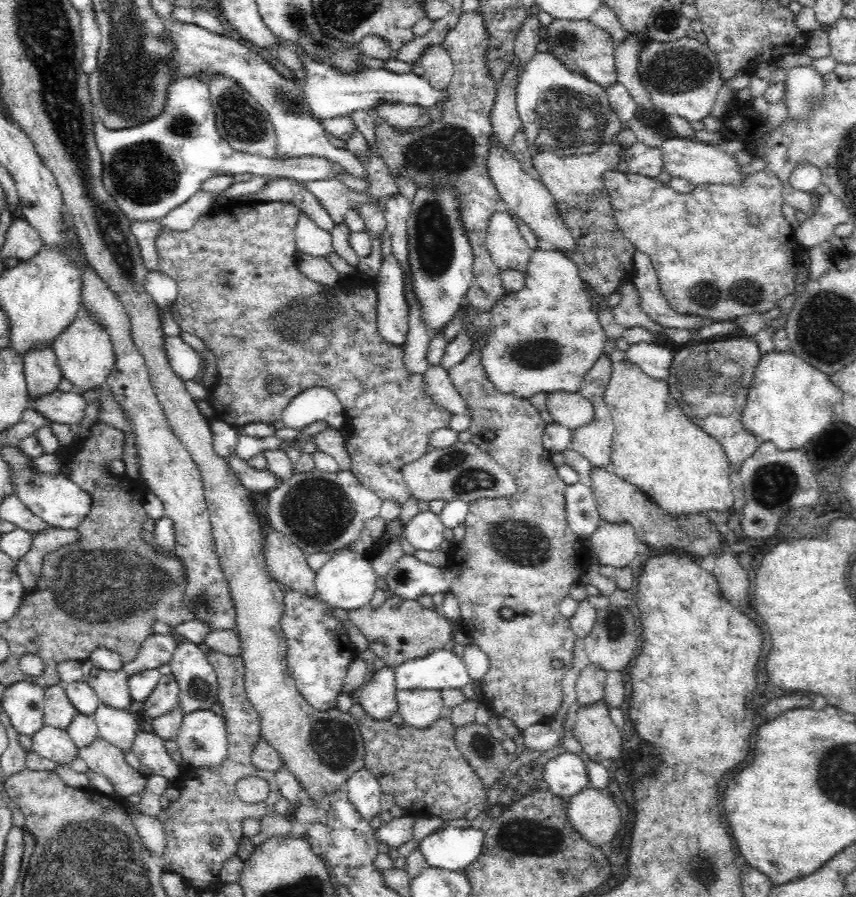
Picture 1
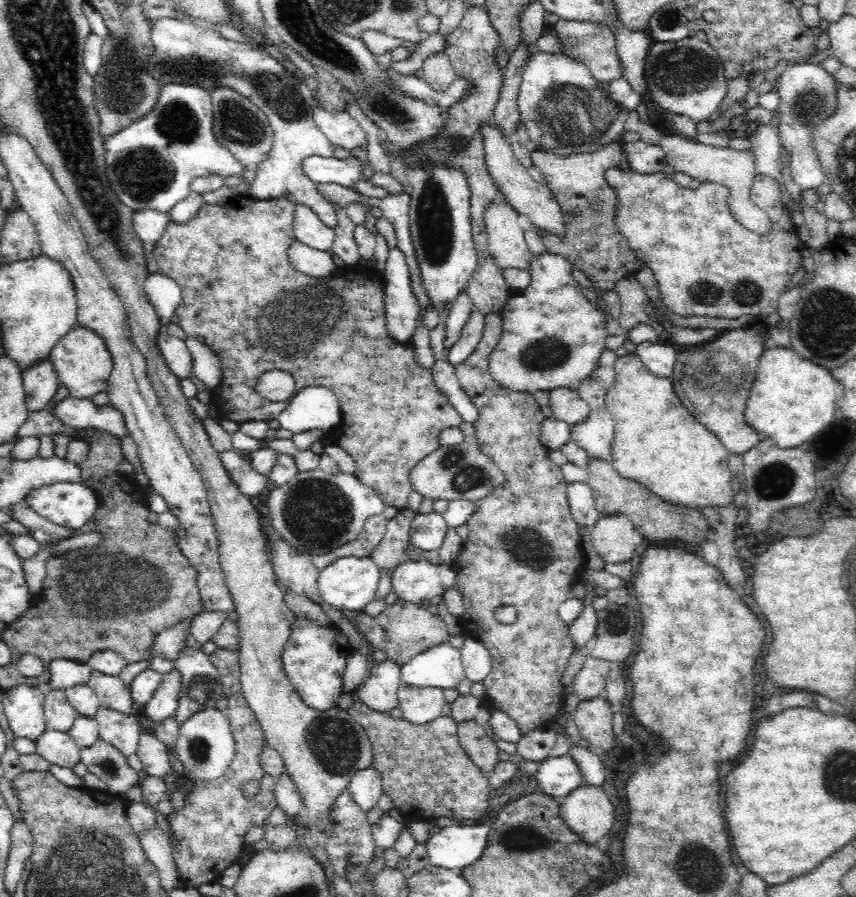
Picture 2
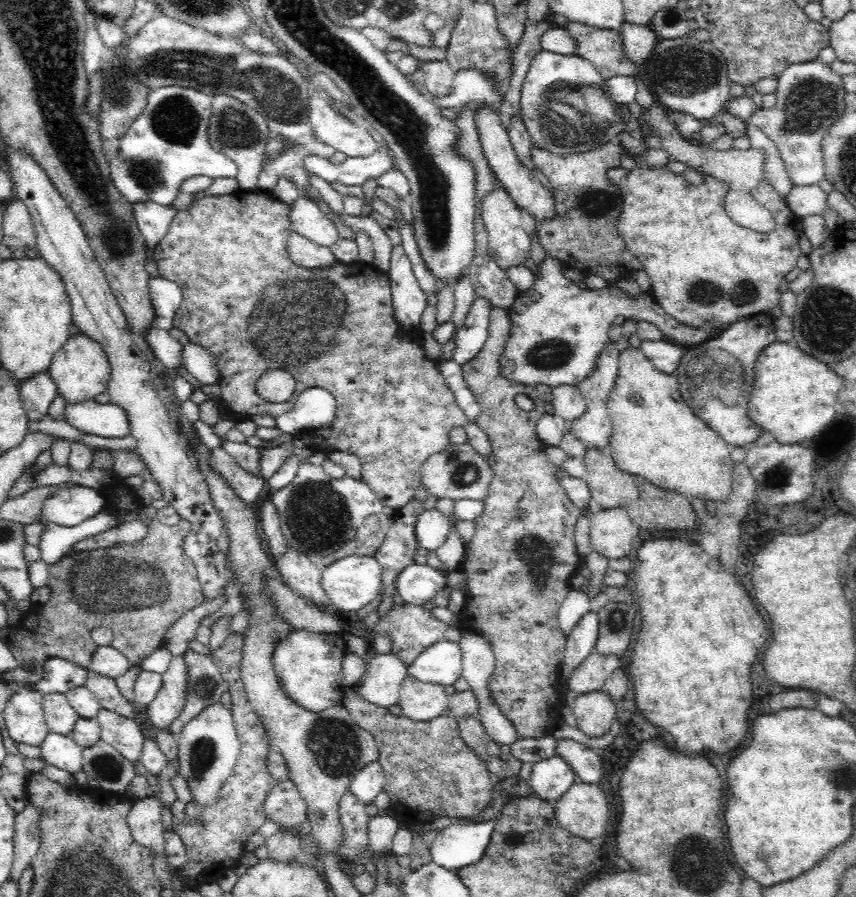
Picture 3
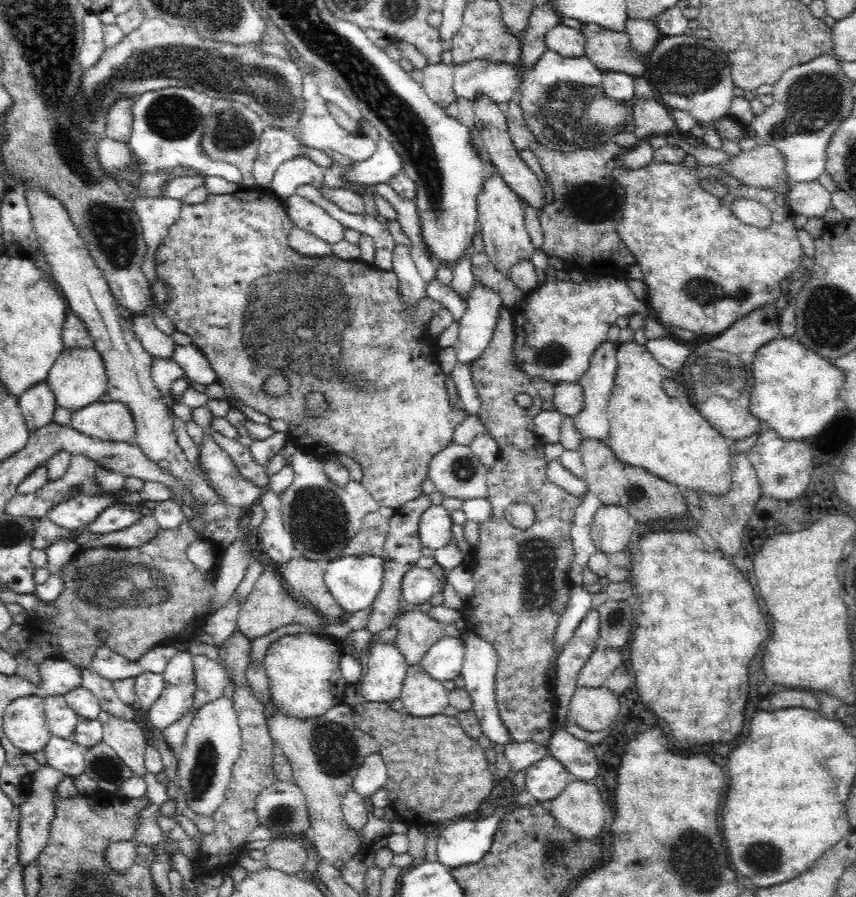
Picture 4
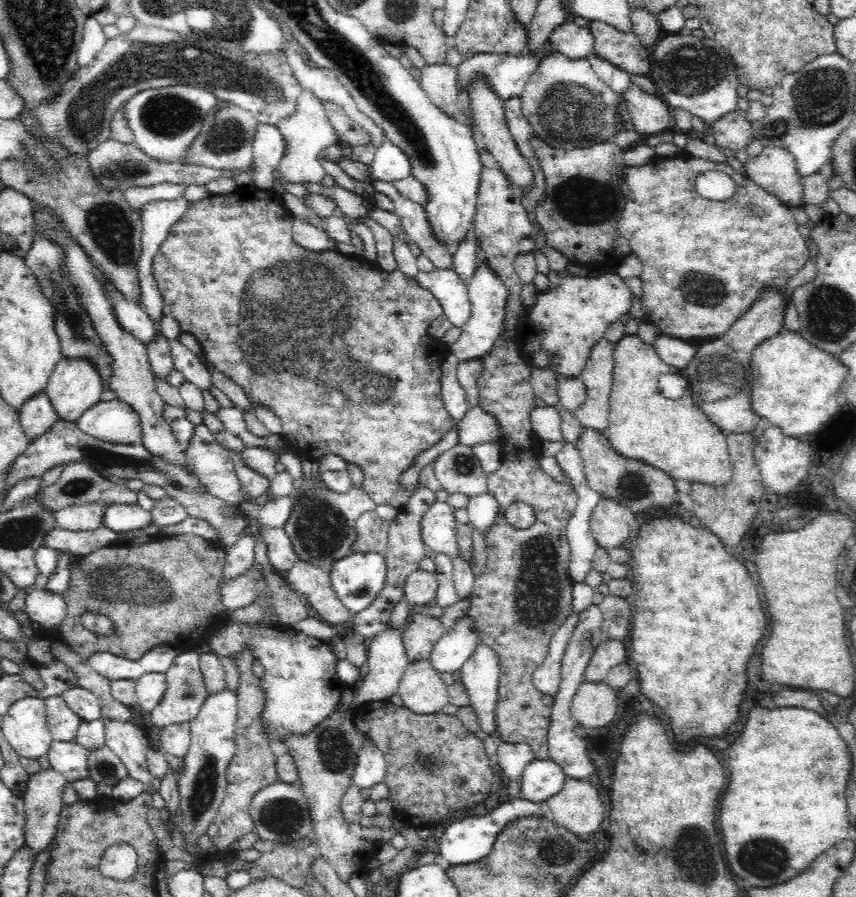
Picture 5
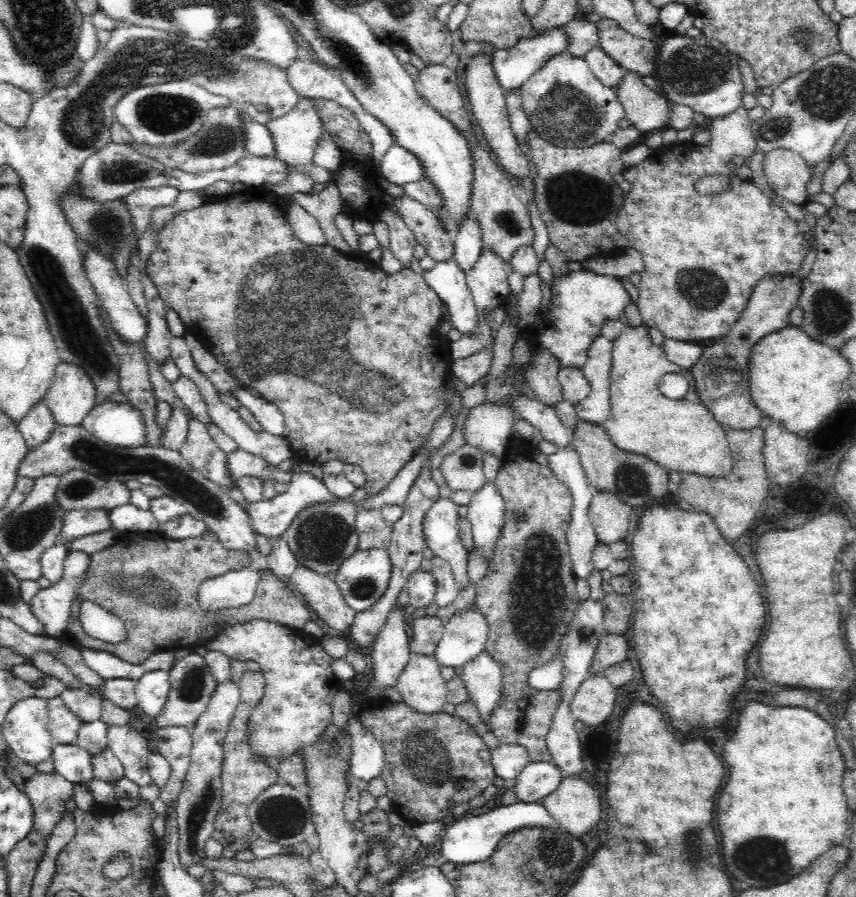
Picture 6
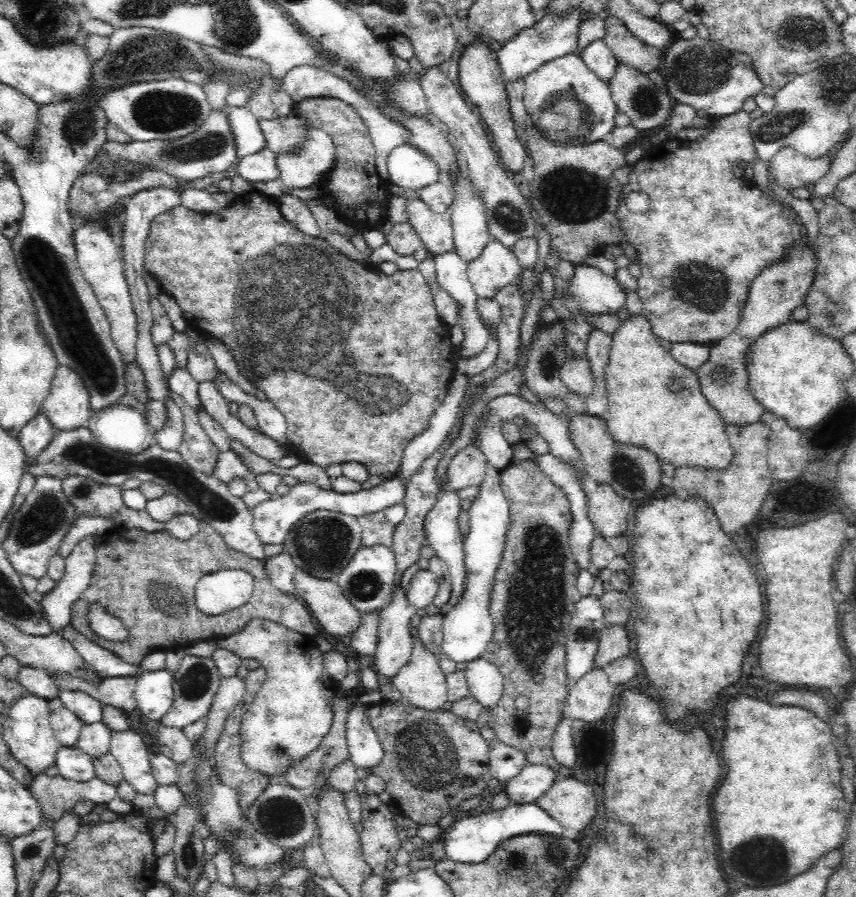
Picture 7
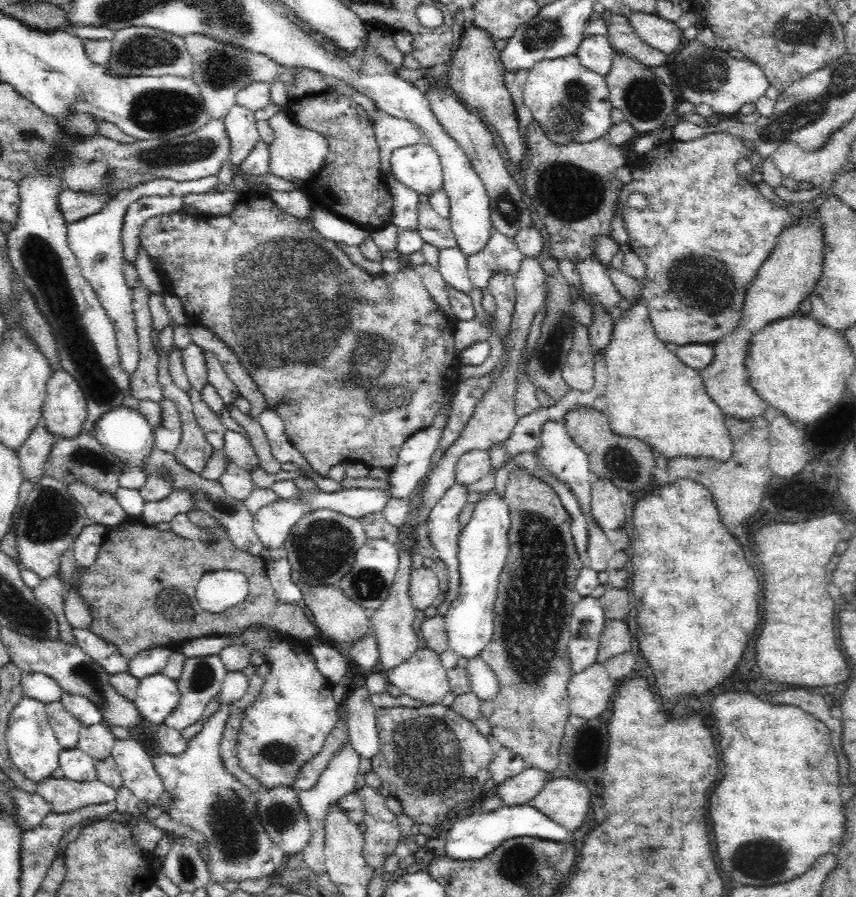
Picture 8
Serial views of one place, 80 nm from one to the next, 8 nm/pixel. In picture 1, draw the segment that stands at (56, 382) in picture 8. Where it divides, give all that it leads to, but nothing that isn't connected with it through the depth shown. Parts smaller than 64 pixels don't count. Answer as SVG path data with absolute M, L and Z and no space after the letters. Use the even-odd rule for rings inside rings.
M84 307L78 308L72 324L53 340L51 348L59 362L61 376L72 383L74 392L84 394L106 387L108 376L111 376L115 366L115 352L108 332L104 331L96 320L92 320L88 312L84 311Z

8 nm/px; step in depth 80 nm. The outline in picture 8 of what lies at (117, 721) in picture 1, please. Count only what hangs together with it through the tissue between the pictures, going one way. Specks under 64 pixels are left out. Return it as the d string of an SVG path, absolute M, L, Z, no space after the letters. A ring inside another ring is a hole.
M132 737L115 739L111 756L116 761L123 778L123 786L128 788L140 801L147 802L148 808L156 806L163 795L165 786L157 773L150 755Z

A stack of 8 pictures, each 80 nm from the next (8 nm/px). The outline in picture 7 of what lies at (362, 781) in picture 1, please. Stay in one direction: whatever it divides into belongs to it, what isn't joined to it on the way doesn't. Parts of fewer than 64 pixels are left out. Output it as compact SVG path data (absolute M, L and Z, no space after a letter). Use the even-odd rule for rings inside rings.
M354 704L348 713L346 721L346 738L349 750L349 760L356 768L372 768L382 760L383 748L377 732L366 719L368 706Z

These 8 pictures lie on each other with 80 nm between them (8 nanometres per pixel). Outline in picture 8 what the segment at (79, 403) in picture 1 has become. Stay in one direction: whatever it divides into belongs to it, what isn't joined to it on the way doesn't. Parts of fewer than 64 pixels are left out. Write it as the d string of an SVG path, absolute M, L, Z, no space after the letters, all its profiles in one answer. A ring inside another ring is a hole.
M124 406L113 409L112 412L106 412L95 424L95 438L97 441L106 451L114 455L122 463L120 474L118 474L119 478L117 479L119 487L129 490L140 490L146 483L148 476L145 473L145 460L155 447L153 442L154 429L140 412Z

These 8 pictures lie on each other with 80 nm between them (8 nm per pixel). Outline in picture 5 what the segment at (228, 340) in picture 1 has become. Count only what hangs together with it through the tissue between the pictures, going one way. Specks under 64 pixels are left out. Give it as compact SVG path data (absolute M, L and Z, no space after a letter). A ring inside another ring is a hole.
M251 182L227 195L207 196L192 202L182 217L172 224L168 236L160 245L158 254L154 256L152 262L152 276L156 279L163 298L163 314L175 318L183 332L189 332L196 337L208 359L208 365L234 380L252 401L264 404L274 411L283 426L282 439L288 443L292 451L312 461L318 462L326 455L338 455L347 463L357 464L365 476L363 490L379 508L383 504L401 507L409 502L413 490L401 490L398 476L412 464L418 452L434 446L453 425L444 407L440 384L442 362L449 354L449 346L428 333L430 324L443 315L442 305L429 290L419 286L416 277L407 278L401 270L396 269L392 273L387 273L378 268L376 261L372 264L372 262L362 262L358 258L350 259L334 248L316 251L302 248L293 241L292 216L284 208L281 193L272 188L262 191L262 194L264 196L260 200L258 198L260 192Z

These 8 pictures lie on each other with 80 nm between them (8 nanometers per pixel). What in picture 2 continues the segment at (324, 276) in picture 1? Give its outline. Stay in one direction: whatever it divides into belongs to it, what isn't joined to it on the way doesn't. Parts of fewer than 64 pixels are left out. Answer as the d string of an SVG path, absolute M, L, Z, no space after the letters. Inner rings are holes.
M295 236L288 246L287 255L291 265L308 276L334 276L340 269L332 260L331 251L318 250L305 242L300 242Z

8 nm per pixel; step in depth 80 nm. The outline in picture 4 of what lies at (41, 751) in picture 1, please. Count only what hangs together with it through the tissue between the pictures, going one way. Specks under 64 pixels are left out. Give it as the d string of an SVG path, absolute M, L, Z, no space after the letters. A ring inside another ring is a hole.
M51 735L44 747L47 764L74 778L85 772L85 752L74 739Z

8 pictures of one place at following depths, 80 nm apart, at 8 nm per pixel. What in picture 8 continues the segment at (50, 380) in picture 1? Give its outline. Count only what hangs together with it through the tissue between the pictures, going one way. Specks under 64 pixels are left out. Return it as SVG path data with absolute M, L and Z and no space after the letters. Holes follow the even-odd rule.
M41 419L36 428L29 433L24 444L20 445L17 452L23 481L36 486L44 480L47 475L44 467L55 442L56 438L48 432L45 428L45 421Z

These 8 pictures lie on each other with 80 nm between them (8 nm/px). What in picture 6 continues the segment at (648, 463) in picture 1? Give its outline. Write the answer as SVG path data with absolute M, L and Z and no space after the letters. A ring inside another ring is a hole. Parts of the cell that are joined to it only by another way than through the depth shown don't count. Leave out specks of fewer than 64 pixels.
M626 323L621 334L613 340L609 385L611 414L601 425L616 448L646 455L668 471L676 470L681 474L716 479L730 474L733 458L726 428L701 403L692 372L673 364L664 355L664 350L652 343L644 323L638 326ZM671 373L680 374L688 381L686 394L678 400L666 398L659 389L660 378Z

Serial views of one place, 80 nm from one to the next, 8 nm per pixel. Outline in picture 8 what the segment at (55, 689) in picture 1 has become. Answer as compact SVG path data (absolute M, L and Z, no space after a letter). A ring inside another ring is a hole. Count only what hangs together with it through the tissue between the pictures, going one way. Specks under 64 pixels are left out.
M61 701L46 703L45 705L51 727L59 745L63 749L76 749L83 724L76 720L71 712L68 712L68 709Z

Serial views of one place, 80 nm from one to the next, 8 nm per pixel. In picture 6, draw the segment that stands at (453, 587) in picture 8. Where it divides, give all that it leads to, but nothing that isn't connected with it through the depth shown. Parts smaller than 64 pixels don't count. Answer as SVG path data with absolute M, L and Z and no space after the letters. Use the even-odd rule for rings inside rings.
M440 497L425 514L423 533L430 550L448 562L456 586L465 594L470 589L466 573L469 550L461 543L458 518L458 505Z

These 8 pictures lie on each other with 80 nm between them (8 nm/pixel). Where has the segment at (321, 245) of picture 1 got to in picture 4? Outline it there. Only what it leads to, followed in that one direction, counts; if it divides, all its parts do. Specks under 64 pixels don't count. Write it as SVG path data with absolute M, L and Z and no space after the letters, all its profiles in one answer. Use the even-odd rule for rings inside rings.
M296 194L283 200L287 215L295 226L328 241L328 244L344 239L344 226L332 218L321 206Z

